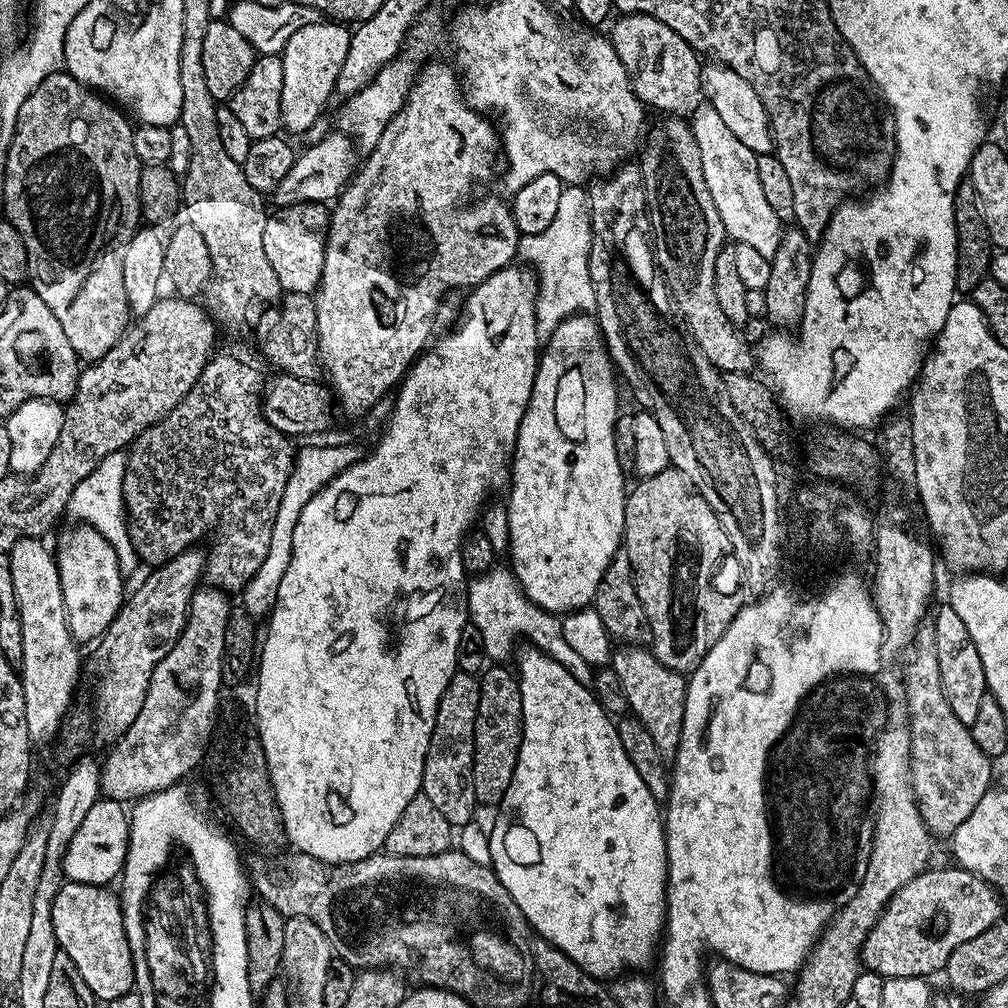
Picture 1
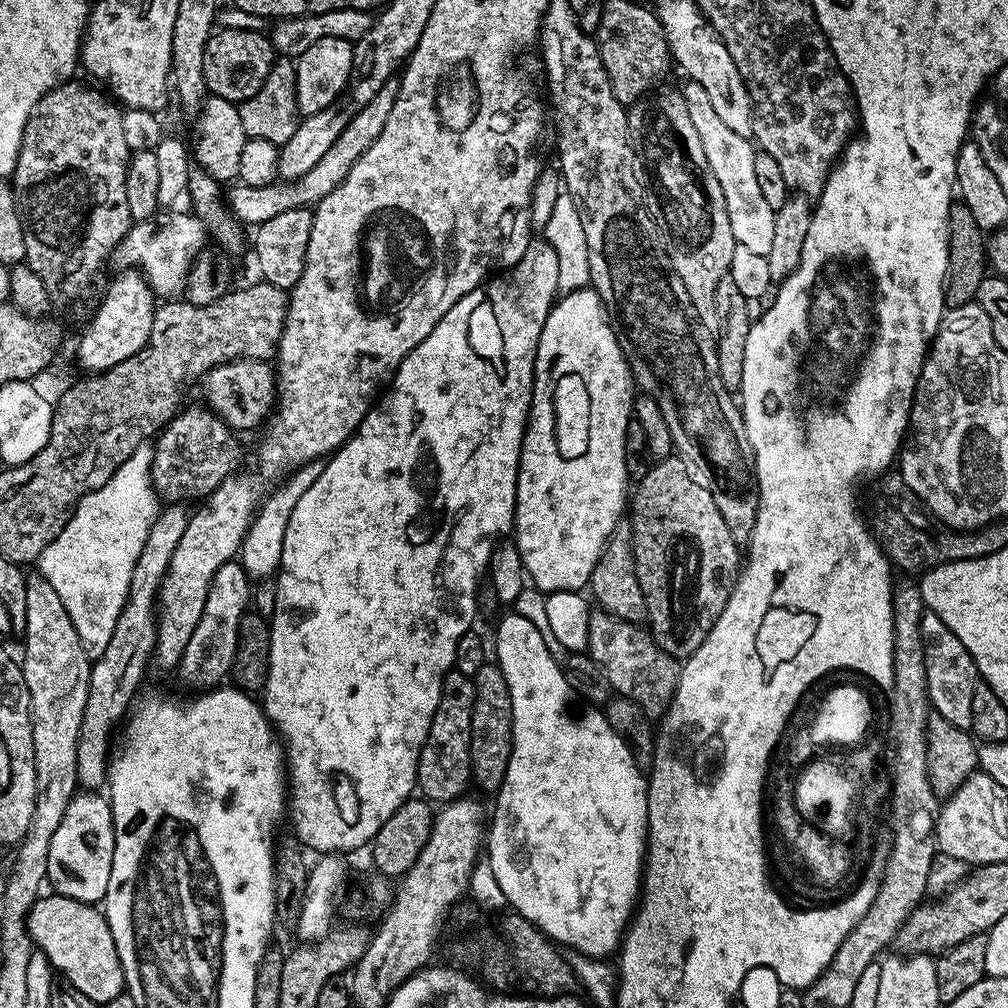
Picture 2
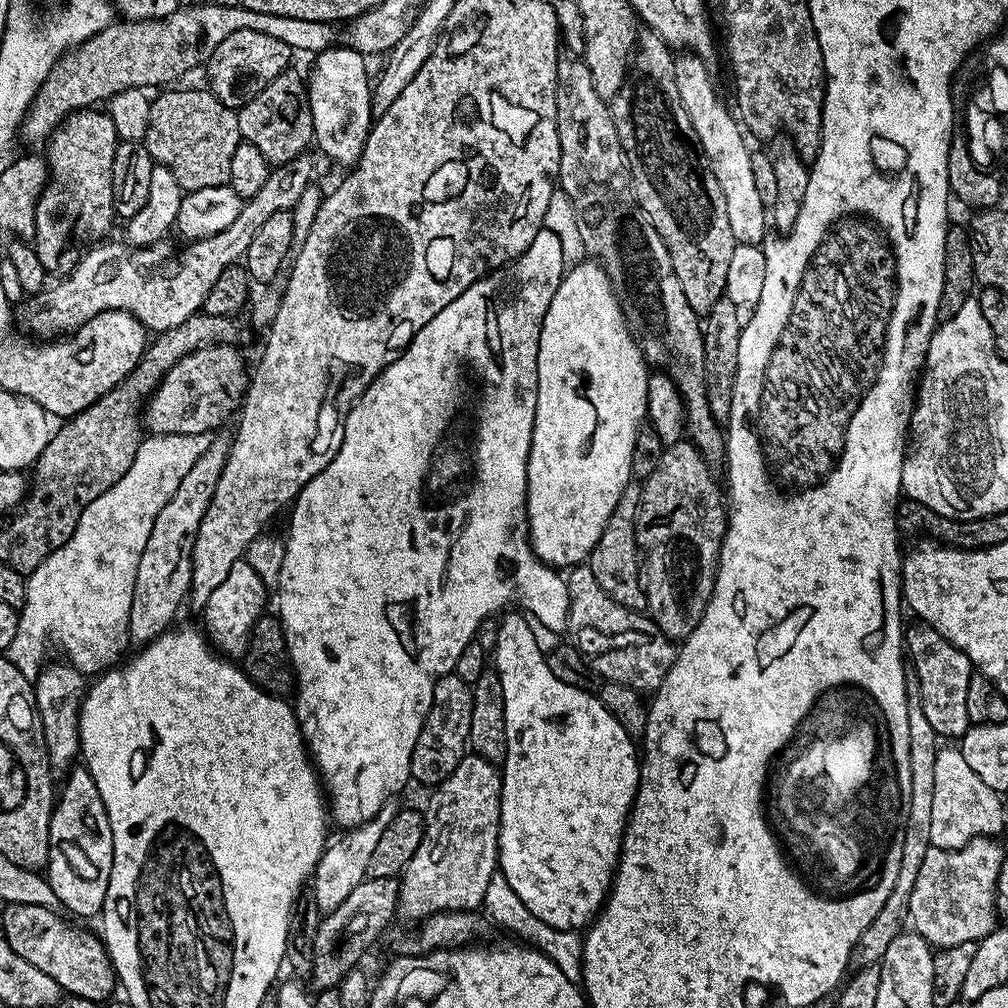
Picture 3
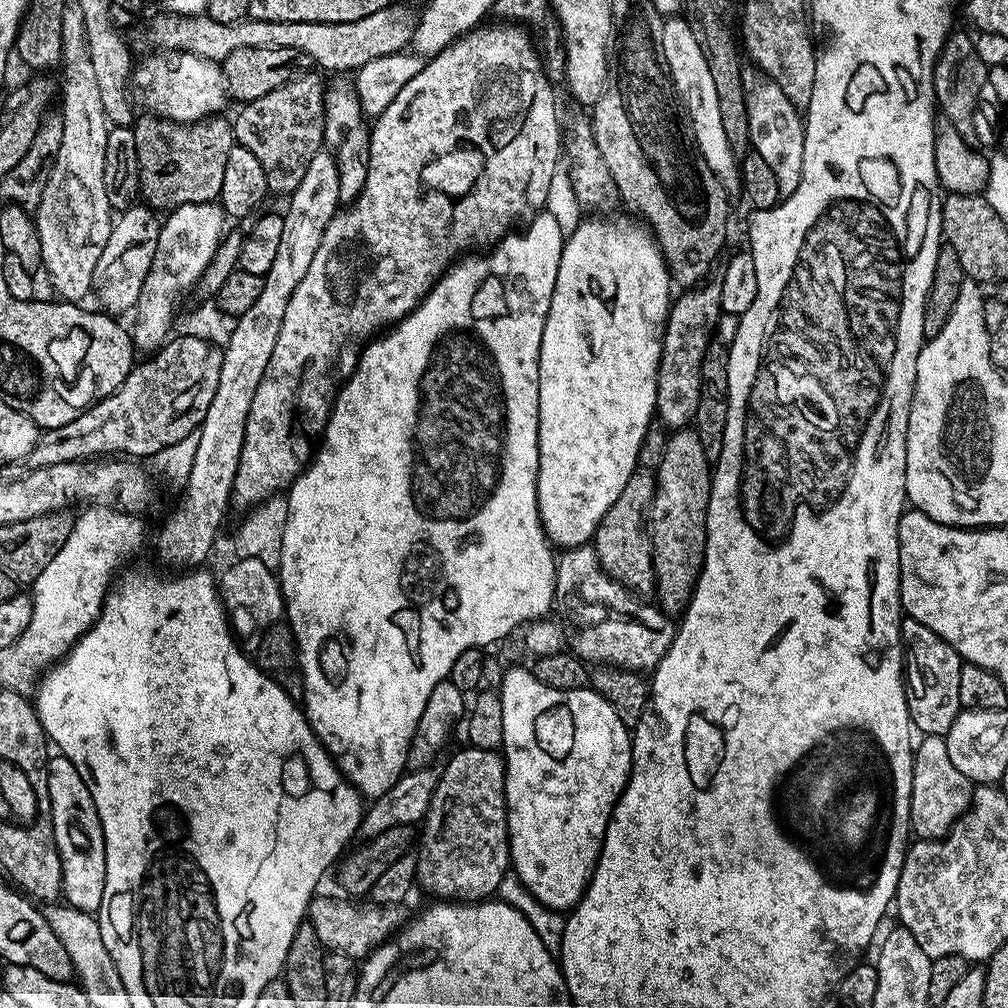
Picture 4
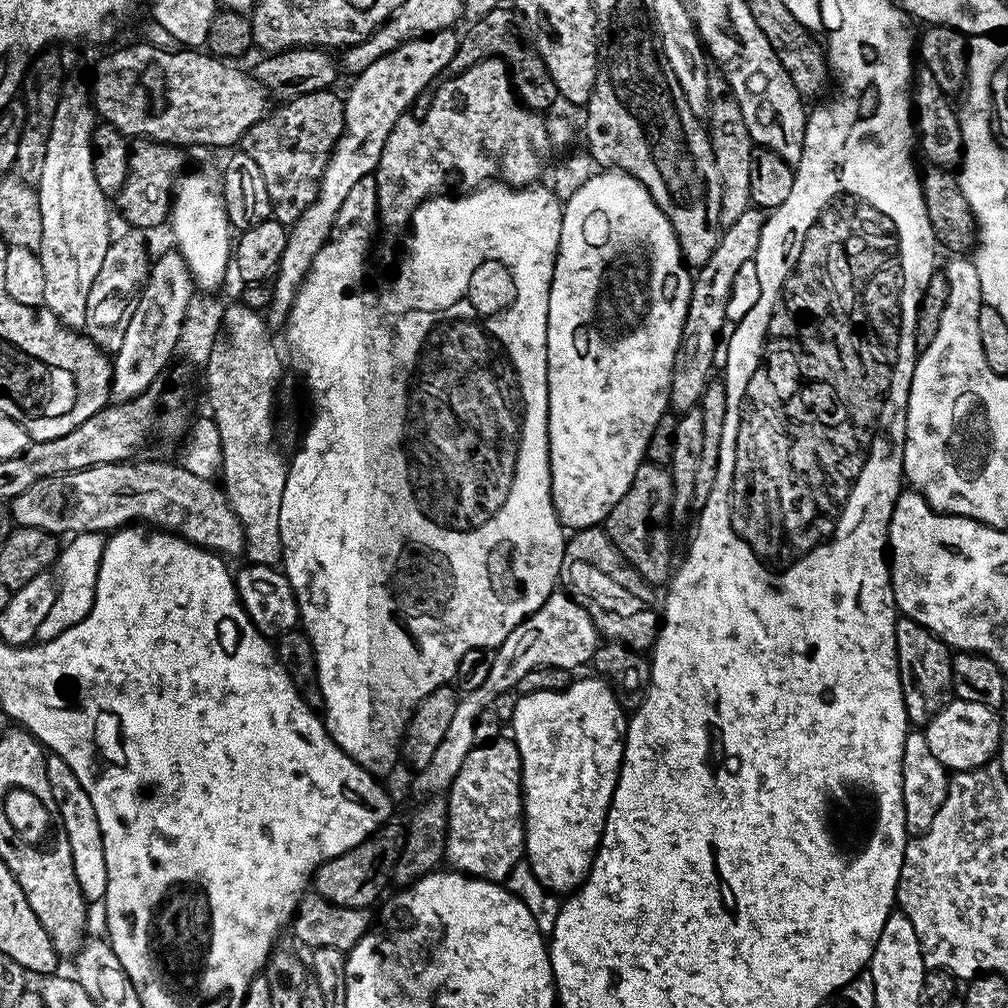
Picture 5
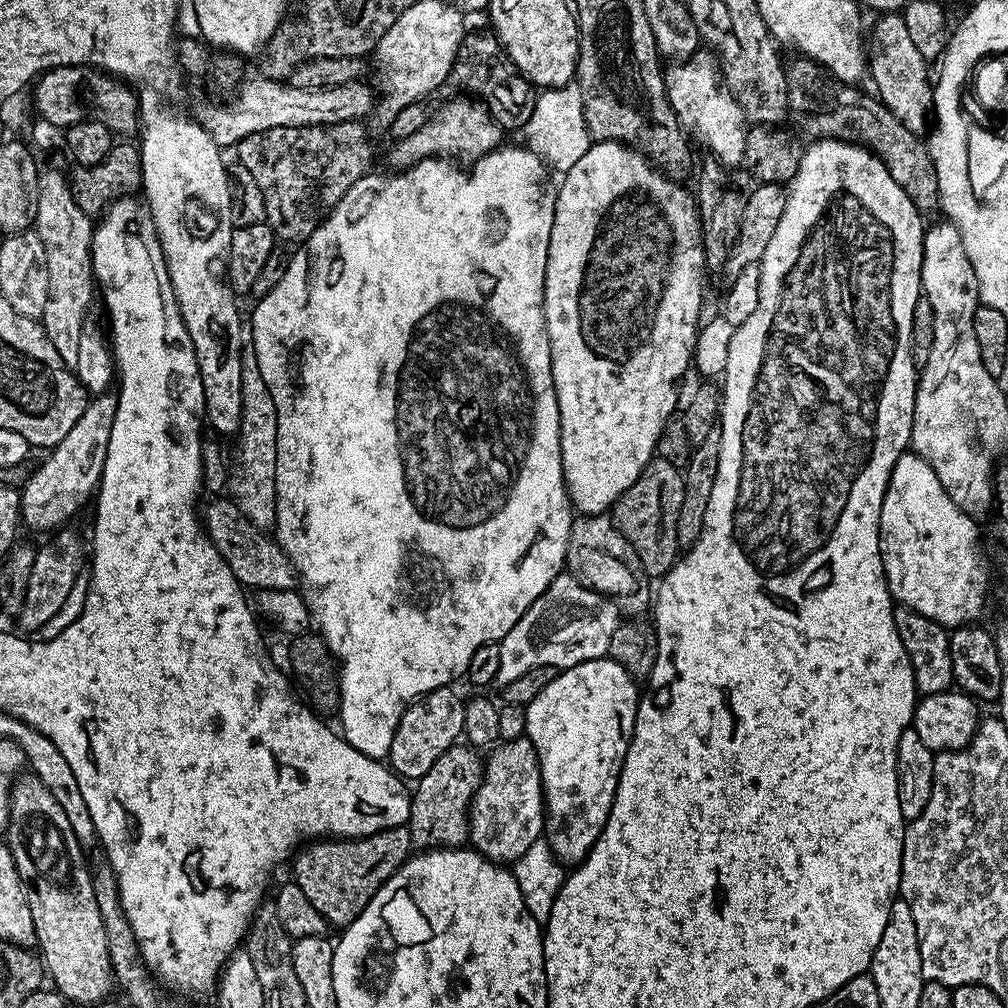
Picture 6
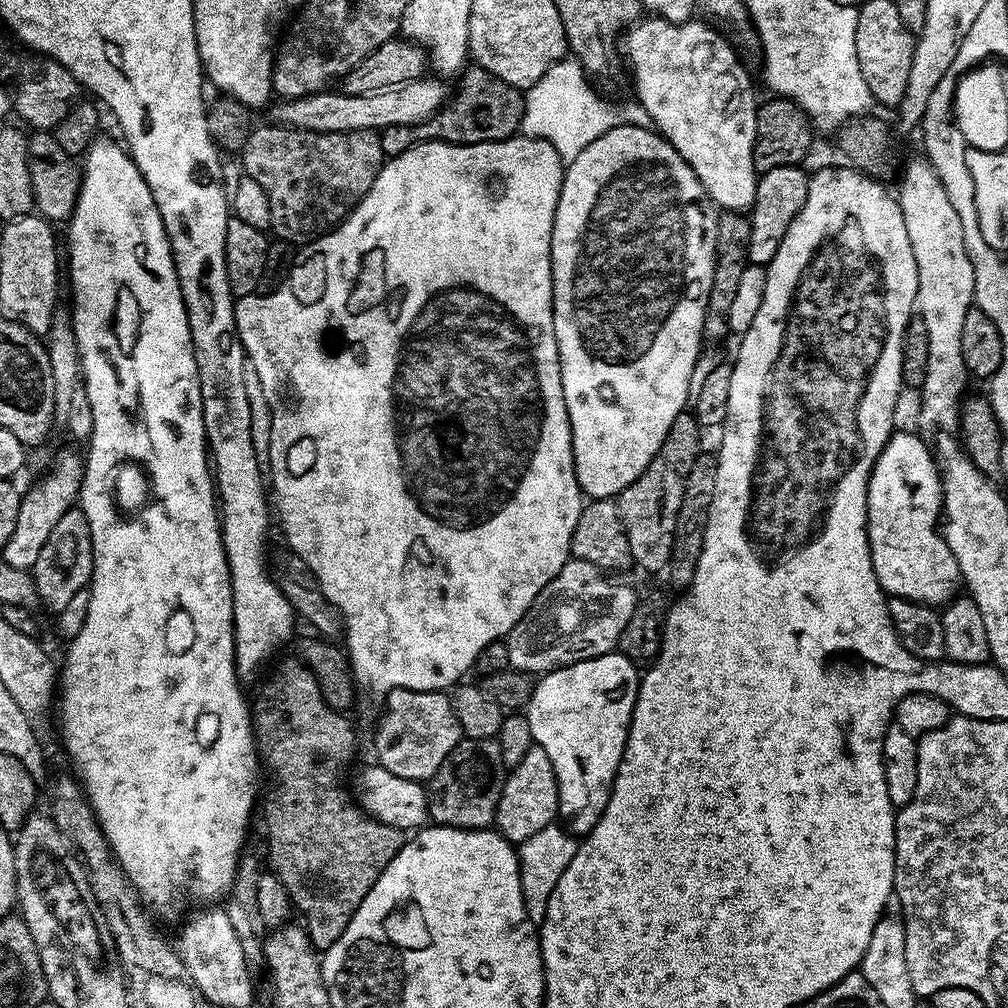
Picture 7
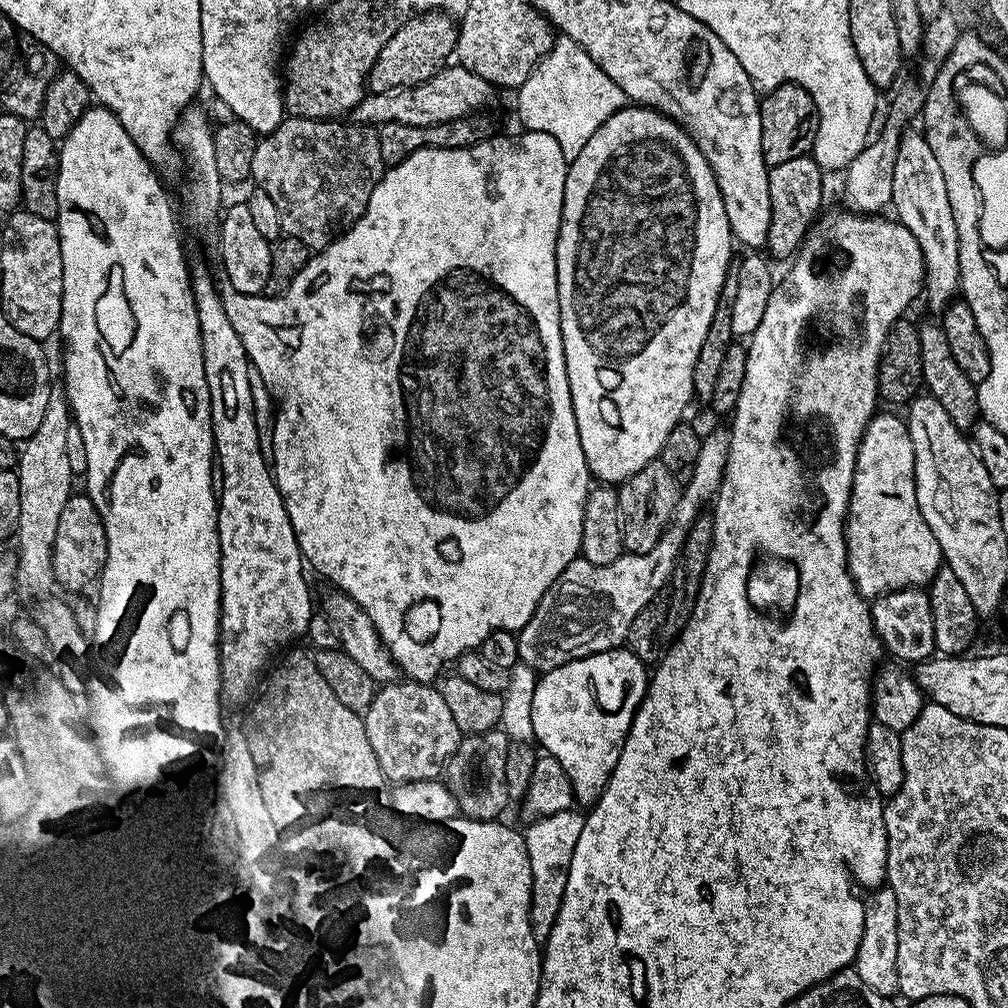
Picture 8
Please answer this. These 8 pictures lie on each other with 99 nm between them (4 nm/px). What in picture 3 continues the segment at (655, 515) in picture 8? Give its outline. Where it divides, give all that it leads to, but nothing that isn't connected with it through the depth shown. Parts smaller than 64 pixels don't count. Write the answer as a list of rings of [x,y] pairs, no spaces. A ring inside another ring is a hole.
[[[629,482],[624,488],[622,498],[618,498],[618,506],[614,514],[606,522],[606,530],[602,530],[602,538],[588,555],[586,567],[594,574],[598,586],[618,602],[618,606],[626,606],[626,610],[644,612],[648,607],[648,599],[644,593],[642,579],[642,553],[636,542],[636,515],[640,509],[641,485]]]

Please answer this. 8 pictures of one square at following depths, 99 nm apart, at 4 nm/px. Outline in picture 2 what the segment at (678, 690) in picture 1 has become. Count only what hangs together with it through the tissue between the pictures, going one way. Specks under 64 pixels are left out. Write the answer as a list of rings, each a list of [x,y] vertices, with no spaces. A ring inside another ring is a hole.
[[[603,610],[593,611],[588,617],[586,652],[594,663],[604,669],[615,695],[638,702],[638,706],[642,706],[650,718],[663,716],[668,703],[672,701],[672,691],[680,677],[681,661],[662,651],[647,627],[615,620]]]

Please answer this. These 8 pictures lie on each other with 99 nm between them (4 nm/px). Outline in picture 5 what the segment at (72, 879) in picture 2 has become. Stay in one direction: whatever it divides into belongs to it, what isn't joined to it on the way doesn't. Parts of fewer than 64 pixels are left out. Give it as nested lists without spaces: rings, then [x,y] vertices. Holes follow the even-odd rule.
[[[49,755],[46,759],[46,778],[50,778],[50,790],[56,803],[55,815],[59,827],[66,830],[66,838],[70,842],[70,854],[74,862],[74,878],[78,878],[78,886],[85,900],[89,902],[103,901],[106,894],[106,858],[102,846],[102,830],[98,826],[98,814],[94,814],[94,806],[90,802],[90,794],[82,790],[82,782],[74,778],[74,770],[62,762],[60,756]]]

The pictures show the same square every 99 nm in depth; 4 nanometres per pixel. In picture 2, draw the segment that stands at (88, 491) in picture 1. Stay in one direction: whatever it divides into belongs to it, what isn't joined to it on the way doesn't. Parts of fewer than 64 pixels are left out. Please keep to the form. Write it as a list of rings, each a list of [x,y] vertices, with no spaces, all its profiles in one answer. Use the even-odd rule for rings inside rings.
[[[148,442],[138,446],[138,450],[134,450],[134,454],[130,454],[122,466],[118,466],[106,486],[83,496],[72,511],[62,534],[58,534],[58,538],[54,538],[54,542],[42,550],[38,561],[39,575],[44,576],[46,582],[54,586],[58,598],[62,598],[66,614],[70,614],[70,622],[74,622],[74,630],[78,630],[78,638],[92,658],[100,657],[106,646],[110,646],[114,626],[118,626],[118,614],[122,614],[122,606],[126,606],[126,598],[130,594],[130,580],[134,578],[138,554],[142,554],[142,546],[146,546],[146,534],[150,534],[150,526],[156,521],[162,507],[161,497],[152,483],[152,450],[153,445]]]

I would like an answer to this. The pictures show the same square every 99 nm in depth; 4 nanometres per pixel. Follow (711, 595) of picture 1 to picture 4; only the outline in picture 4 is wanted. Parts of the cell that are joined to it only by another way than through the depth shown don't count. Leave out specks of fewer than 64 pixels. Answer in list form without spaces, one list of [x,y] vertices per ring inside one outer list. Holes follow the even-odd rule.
[[[695,427],[677,428],[669,435],[666,454],[662,454],[662,462],[654,469],[654,475],[656,493],[650,531],[656,575],[655,599],[661,612],[676,618],[688,609],[700,571],[704,568],[706,514],[714,475],[706,450],[702,450],[702,438],[698,438]]]

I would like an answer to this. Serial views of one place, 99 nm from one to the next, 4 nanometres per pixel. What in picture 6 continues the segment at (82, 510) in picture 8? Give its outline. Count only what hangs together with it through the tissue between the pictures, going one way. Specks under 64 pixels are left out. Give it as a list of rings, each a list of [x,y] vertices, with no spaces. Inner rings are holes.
[[[57,531],[49,544],[39,545],[36,548],[36,557],[34,558],[34,570],[30,570],[30,582],[26,586],[26,598],[22,602],[22,610],[18,617],[18,623],[25,628],[23,631],[28,634],[39,633],[42,626],[46,626],[46,622],[50,622],[50,618],[54,618],[54,614],[58,614],[58,610],[62,610],[62,605],[66,602],[66,597],[70,595],[70,590],[74,590],[74,582],[82,574],[83,566],[86,564],[86,548],[80,545],[80,540],[72,532]]]

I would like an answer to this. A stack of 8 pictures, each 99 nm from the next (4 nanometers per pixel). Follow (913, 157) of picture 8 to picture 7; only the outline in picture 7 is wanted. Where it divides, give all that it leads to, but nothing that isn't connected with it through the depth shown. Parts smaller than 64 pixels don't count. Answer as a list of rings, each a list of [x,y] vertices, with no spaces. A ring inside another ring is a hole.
[[[928,159],[912,160],[905,166],[898,199],[902,218],[906,218],[906,234],[910,234],[914,262],[918,266],[916,308],[926,322],[926,334],[930,334],[928,373],[919,393],[920,420],[928,428],[952,430],[960,418],[962,397],[969,391],[970,373],[962,352],[962,322],[966,322],[968,309],[974,304],[974,266],[966,250],[963,219],[958,218]]]

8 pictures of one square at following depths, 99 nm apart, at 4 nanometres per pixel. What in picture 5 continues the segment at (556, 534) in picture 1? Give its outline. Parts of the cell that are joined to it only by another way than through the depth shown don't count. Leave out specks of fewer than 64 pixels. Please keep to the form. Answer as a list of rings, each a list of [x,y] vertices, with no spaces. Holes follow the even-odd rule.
[[[619,170],[597,171],[582,186],[578,186],[578,190],[574,190],[574,194],[563,205],[563,210],[562,234],[560,235],[558,254],[554,262],[554,278],[550,282],[548,329],[546,330],[546,350],[548,351],[548,453],[550,454],[550,486],[552,487],[554,510],[558,514],[558,518],[565,529],[579,530],[603,525],[604,519],[610,514],[610,510],[614,510],[614,506],[618,506],[618,498],[622,498],[622,494],[626,494],[626,490],[630,490],[630,482],[634,482],[634,474],[638,474],[638,466],[645,463],[648,455],[650,434],[654,434],[654,426],[658,426],[658,422],[669,411],[670,405],[668,399],[670,398],[670,382],[672,381],[672,371],[674,370],[674,354],[678,354],[678,346],[682,342],[682,326],[686,322],[686,310],[690,306],[690,292],[692,290],[694,276],[688,265],[684,262],[684,255],[680,249],[680,243],[674,234],[674,226],[670,226],[670,218],[666,218],[666,214],[662,212],[658,206],[658,202],[654,202],[654,198],[650,198],[646,186],[642,186],[642,182],[638,182],[638,178],[634,178],[630,174]]]

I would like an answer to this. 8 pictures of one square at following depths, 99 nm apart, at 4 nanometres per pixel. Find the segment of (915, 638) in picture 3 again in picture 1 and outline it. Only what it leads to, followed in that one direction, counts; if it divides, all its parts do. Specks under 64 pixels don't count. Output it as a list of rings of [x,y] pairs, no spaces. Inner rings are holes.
[[[946,602],[941,603],[936,616],[934,612],[932,625],[934,626],[934,642],[938,650],[938,670],[942,674],[942,690],[946,694],[946,702],[950,702],[950,710],[954,710],[958,722],[971,726],[974,717],[978,715],[982,698],[988,692],[986,674],[982,670],[982,658],[978,658],[978,646],[974,646],[974,638],[970,638],[970,630],[966,630],[966,624],[962,622],[962,618],[958,618],[958,614]]]

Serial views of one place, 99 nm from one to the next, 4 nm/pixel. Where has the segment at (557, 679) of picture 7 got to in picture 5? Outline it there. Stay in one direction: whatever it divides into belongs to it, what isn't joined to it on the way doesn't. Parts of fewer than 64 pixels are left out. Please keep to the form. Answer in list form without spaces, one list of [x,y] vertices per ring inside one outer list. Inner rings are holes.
[[[591,678],[592,680],[573,679],[567,688],[561,692],[525,692],[519,697],[514,706],[514,714],[510,721],[511,740],[518,746],[518,754],[522,762],[520,771],[520,785],[524,791],[524,856],[526,862],[534,870],[534,874],[541,882],[557,894],[571,894],[584,883],[588,872],[592,869],[592,863],[596,852],[600,848],[600,839],[604,833],[604,823],[608,817],[608,810],[612,806],[612,795],[616,789],[616,783],[620,777],[620,764],[624,760],[624,733],[628,730],[626,709],[621,706],[619,698],[613,692],[607,680],[603,678]]]

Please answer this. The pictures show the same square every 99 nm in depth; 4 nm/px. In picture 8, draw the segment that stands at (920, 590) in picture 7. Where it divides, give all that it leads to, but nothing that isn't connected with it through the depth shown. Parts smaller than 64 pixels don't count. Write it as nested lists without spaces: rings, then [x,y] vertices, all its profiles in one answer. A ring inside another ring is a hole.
[[[882,412],[873,415],[860,439],[848,503],[848,518],[844,522],[844,540],[848,543],[848,573],[865,598],[875,598],[882,592],[893,592],[899,588],[927,586],[942,566],[938,538],[934,538],[930,526],[926,526],[918,506],[914,446],[910,442],[905,417]]]

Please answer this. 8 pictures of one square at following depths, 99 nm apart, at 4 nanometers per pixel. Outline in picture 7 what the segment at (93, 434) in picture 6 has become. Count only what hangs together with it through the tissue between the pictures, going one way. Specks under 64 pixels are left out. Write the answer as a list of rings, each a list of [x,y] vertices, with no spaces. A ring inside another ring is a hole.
[[[64,452],[56,460],[56,465],[45,474],[29,492],[20,497],[18,522],[14,522],[14,534],[2,545],[2,558],[10,566],[29,571],[38,562],[38,554],[42,554],[42,546],[46,546],[46,538],[50,538],[50,530],[66,510],[70,510],[79,501],[80,487],[84,481],[85,461],[76,452]]]

